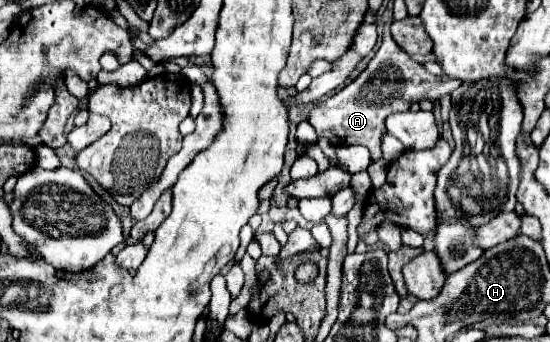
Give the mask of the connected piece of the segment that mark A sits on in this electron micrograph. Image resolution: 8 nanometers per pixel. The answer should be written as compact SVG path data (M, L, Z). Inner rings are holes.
M391 22L383 26L381 47L375 57L369 61L369 67L345 85L335 95L321 101L315 109L309 111L307 121L313 125L319 137L325 137L331 145L365 145L371 151L371 159L381 159L381 139L387 133L385 119L395 111L407 111L411 103L421 99L439 101L443 95L449 95L461 83L447 75L435 77L425 71L425 67L413 61L391 37Z

